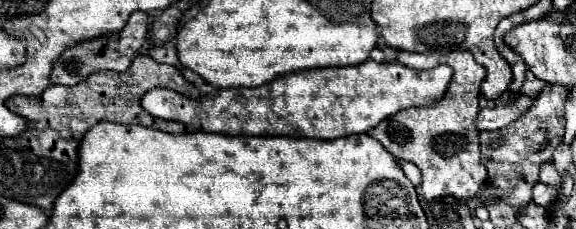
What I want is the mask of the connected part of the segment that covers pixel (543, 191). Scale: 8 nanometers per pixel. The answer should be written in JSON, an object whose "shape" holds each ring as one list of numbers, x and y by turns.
{"shape":[[537,182,535,188,533,188,533,202,537,202,537,206,545,208,553,200,555,200,555,192,551,192,549,186,543,186,541,182]]}

